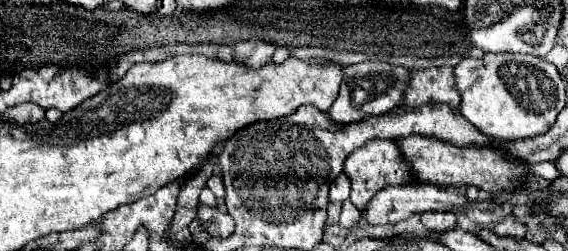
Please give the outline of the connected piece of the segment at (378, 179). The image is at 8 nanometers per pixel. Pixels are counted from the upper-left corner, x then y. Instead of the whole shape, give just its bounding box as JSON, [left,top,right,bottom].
[343,140,413,212]

